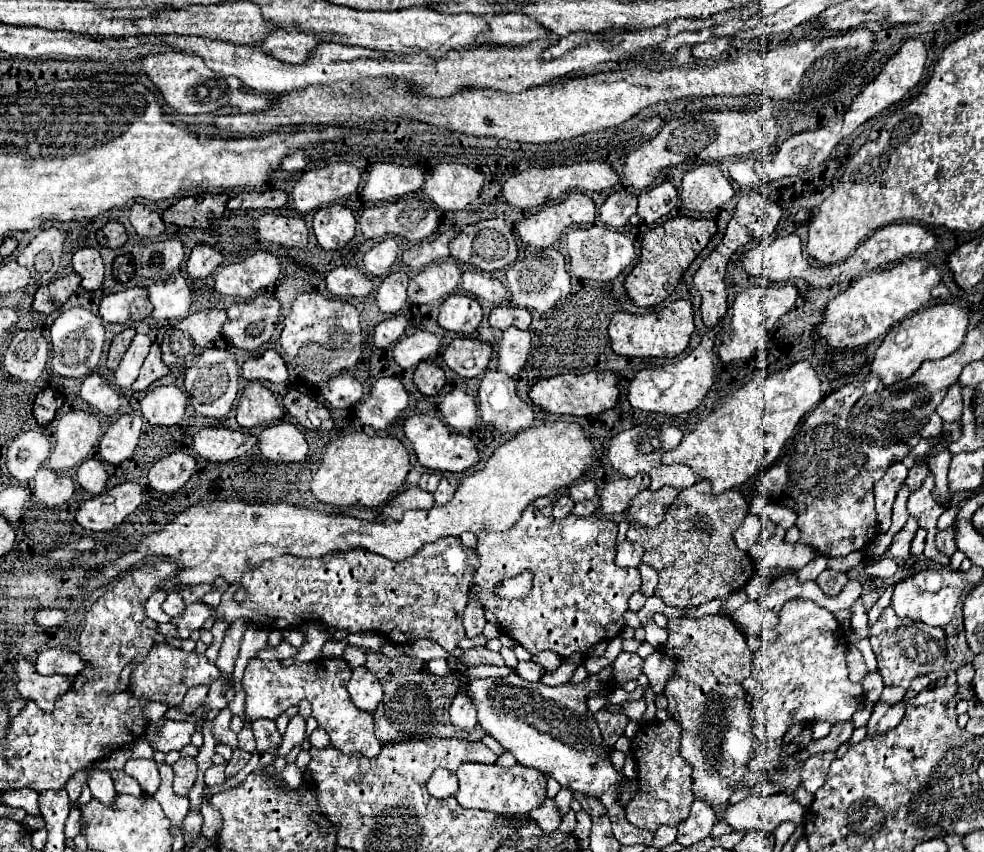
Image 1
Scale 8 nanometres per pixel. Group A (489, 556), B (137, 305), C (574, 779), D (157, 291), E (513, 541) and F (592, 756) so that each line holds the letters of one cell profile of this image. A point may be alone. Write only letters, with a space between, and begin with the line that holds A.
A E
B
C F
D

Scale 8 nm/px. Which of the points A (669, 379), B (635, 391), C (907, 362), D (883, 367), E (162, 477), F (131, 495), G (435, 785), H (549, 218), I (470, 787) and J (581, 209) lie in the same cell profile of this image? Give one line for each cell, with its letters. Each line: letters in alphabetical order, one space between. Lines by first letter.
A B
C D
E
F
G
H J
I

